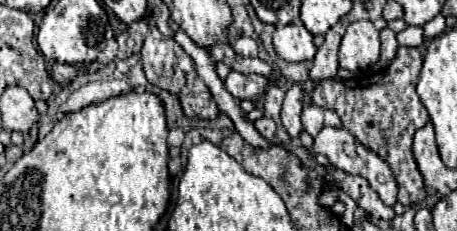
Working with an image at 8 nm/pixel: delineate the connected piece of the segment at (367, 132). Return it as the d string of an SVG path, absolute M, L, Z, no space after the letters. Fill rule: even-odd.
M399 47L389 67L377 73L359 75L345 81L341 79L319 81L313 91L313 103L317 107L335 111L343 123L343 129L347 129L363 147L369 147L389 163L389 169L393 171L393 177L399 187L397 199L405 207L421 203L427 195L423 177L417 169L417 163L411 151L415 131L429 121L429 113L421 105L415 93L421 65L423 65L423 59L419 49Z

